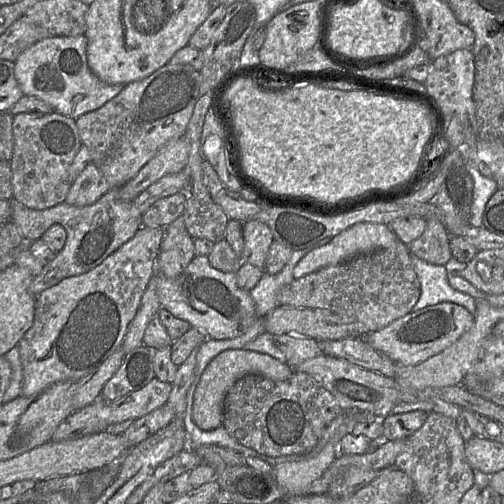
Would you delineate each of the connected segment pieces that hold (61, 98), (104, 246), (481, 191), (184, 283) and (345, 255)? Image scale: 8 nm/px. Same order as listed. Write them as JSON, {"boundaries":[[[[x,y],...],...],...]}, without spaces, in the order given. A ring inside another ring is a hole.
{"boundaries":[[[[84,35],[78,36],[52,36],[34,43],[23,51],[14,61],[14,76],[22,90],[23,95],[34,96],[61,115],[74,120],[81,115],[99,109],[105,103],[117,96],[125,85],[106,84],[91,71],[86,56],[87,38]]],[[[111,189],[94,204],[84,207],[75,207],[63,202],[47,209],[34,210],[15,199],[10,201],[11,221],[18,227],[23,238],[39,240],[53,224],[60,224],[66,231],[63,248],[56,253],[51,262],[43,266],[37,276],[33,277],[31,291],[35,297],[65,278],[92,270],[130,240],[142,226],[142,215],[133,202],[123,201],[118,197],[118,189]]],[[[468,160],[468,172],[473,179],[473,201],[469,224],[476,227],[483,227],[483,214],[489,199],[499,190],[496,181],[480,173],[476,165]]],[[[195,255],[188,266],[175,277],[159,274],[157,295],[161,307],[215,340],[242,335],[258,318],[250,292],[237,285],[236,273],[217,270],[209,262],[208,256]]],[[[357,223],[334,236],[327,244],[307,253],[294,268],[294,279],[358,255],[388,248],[397,241],[399,240],[389,225]]]]}

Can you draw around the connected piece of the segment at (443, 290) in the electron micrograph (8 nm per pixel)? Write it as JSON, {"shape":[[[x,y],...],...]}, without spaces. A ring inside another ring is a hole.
{"shape":[[[411,251],[409,255],[420,282],[420,296],[412,311],[441,302],[452,302],[466,308],[475,316],[476,300],[469,294],[457,291],[450,286],[445,266],[429,264]]]}

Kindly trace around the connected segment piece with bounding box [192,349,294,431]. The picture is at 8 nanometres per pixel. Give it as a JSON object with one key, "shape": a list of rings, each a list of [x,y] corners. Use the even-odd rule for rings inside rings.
{"shape":[[[228,349],[214,357],[205,368],[193,397],[192,419],[202,430],[222,426],[224,400],[231,387],[248,374],[260,374],[274,381],[288,380],[294,369],[272,356],[245,349]]]}

